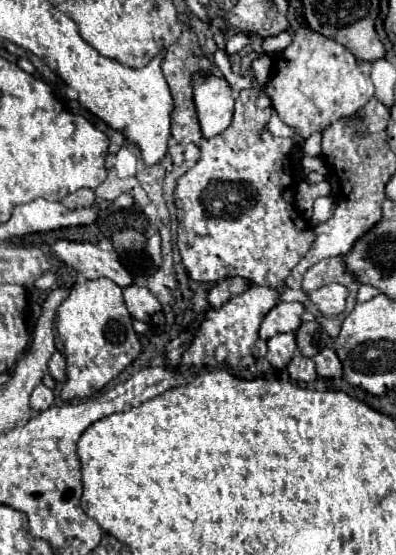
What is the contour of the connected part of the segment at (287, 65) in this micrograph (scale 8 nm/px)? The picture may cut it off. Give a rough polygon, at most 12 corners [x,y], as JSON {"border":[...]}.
{"border":[[301,27],[267,91],[307,139],[373,97],[371,63]]}

